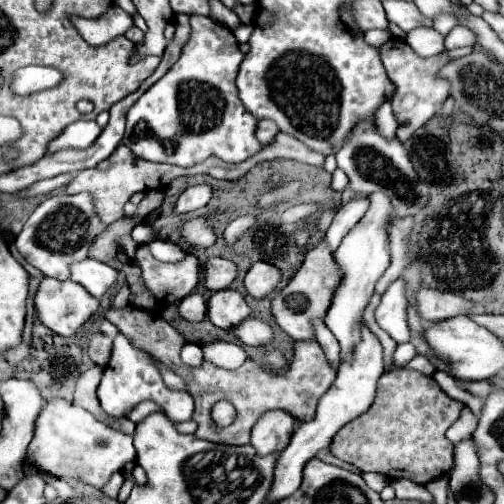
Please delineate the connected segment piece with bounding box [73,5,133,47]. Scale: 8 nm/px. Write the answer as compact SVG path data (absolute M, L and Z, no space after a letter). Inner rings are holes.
M112 5L105 15L97 19L87 19L87 17L73 19L73 27L93 47L105 45L115 37L123 35L131 27L131 23L133 23L132 17L117 5Z

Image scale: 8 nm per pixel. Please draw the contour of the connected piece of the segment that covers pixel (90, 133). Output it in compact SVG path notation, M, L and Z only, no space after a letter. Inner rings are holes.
M79 119L79 121L75 121L75 123L71 123L55 141L49 143L47 153L57 153L59 149L69 149L69 147L85 149L85 147L89 147L99 135L101 135L101 127L97 125L97 121Z

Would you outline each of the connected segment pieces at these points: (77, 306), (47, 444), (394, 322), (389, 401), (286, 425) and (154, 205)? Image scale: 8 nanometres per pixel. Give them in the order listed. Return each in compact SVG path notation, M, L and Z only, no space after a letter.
M43 279L37 295L35 295L35 307L37 307L37 317L43 325L47 325L51 331L57 335L71 337L77 333L79 327L83 327L91 315L97 313L99 309L99 299L93 299L79 283L75 281L57 281L57 279Z
M53 397L43 405L39 417L35 419L33 439L27 447L25 461L29 461L41 473L59 479L77 479L101 489L115 471L121 471L125 463L135 461L135 449L129 435L95 421L89 411L73 405L71 401Z
M399 277L395 279L375 311L375 319L381 329L385 329L397 343L409 341L409 325L407 325L407 287Z
M397 369L387 373L387 383L379 383L373 407L347 423L331 443L331 453L359 471L375 471L389 479L407 477L419 485L449 473L453 467L453 443L445 437L451 423L461 413L461 403L447 397L439 385L419 371Z
M269 411L251 429L251 447L257 455L279 453L293 435L295 419L285 411Z
M147 191L143 201L139 203L139 219L145 219L147 213L153 213L163 203L163 191Z

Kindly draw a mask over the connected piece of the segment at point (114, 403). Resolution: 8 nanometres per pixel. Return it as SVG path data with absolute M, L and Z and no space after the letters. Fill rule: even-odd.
M119 333L113 341L113 353L103 371L103 379L97 389L97 396L102 409L113 418L127 418L135 405L147 399L159 403L173 423L187 421L193 415L193 397L189 393L175 393L167 389L153 357L147 351L135 347L131 339L123 333Z

